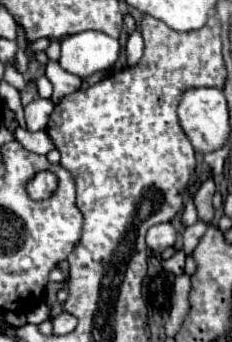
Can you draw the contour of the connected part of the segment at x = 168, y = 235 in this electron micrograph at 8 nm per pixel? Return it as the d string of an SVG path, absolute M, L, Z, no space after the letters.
M169 222L157 224L157 226L151 226L147 232L147 246L151 252L161 254L165 248L171 248L175 244L175 238L177 238L177 232Z

